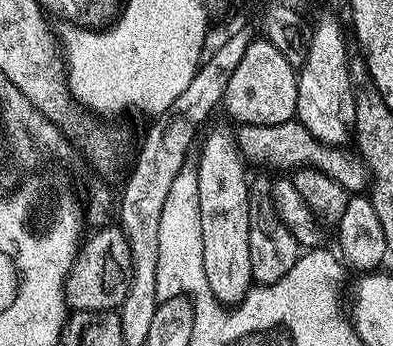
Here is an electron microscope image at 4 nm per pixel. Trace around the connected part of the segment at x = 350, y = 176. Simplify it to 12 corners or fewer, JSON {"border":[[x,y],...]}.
{"border":[[296,118],[243,124],[250,165],[314,168],[350,194],[370,187],[356,151],[319,142]]}

